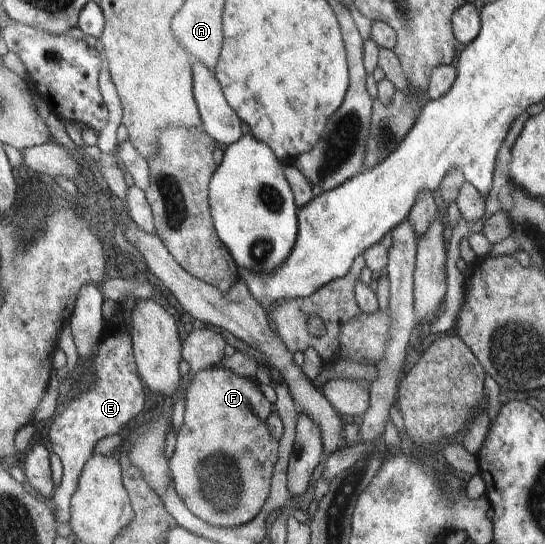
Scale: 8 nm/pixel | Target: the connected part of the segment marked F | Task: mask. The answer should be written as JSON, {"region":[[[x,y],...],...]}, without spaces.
{"region":[[[219,366],[196,372],[189,387],[186,389],[184,421],[177,436],[175,454],[170,459],[170,470],[176,491],[195,516],[212,524],[214,527],[238,527],[251,522],[261,512],[263,505],[266,504],[266,500],[269,498],[274,470],[279,460],[280,441],[273,439],[267,424],[265,424],[267,418],[273,414],[275,409],[276,405],[267,400],[267,396],[261,392],[254,380],[238,375],[234,370]]]}

